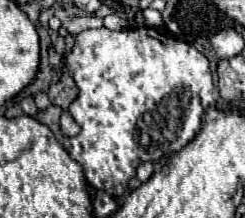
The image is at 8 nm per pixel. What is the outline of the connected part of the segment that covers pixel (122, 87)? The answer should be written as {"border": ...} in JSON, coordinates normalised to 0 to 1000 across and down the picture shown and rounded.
{"border":[[[429,124],[347,133],[306,170],[306,206],[265,261],[265,289],[298,317],[298,353],[322,399],[322,445],[282,482],[273,509],[298,528],[331,601],[306,628],[265,628],[249,610],[249,491],[200,491],[184,518],[151,518],[151,546],[192,573],[224,610],[233,647],[273,683],[273,702],[339,757],[355,839],[380,867],[420,867],[461,904],[510,885],[527,821],[551,812],[551,757],[641,739],[665,711],[698,711],[763,665],[820,592],[820,537],[837,500],[878,482],[894,445],[845,261],[788,206],[673,170],[665,151],[608,124],[502,142],[445,142]]]}

